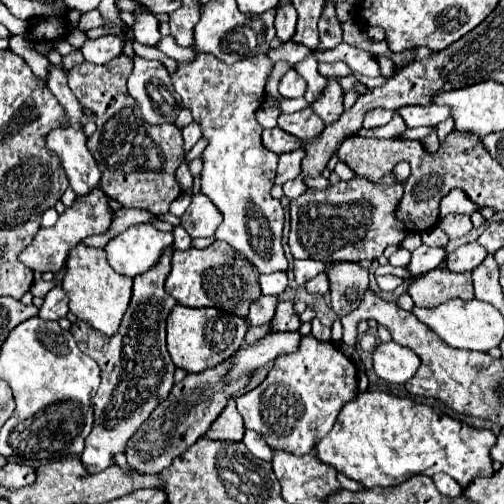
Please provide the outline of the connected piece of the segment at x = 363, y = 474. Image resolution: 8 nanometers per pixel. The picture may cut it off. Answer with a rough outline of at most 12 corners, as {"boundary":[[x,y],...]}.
{"boundary":[[360,392],[316,444],[364,488],[492,476],[492,430]]}

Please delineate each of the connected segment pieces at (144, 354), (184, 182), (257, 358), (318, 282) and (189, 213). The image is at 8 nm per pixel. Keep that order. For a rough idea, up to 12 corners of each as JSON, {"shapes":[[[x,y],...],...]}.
{"shapes":[[[172,248],[134,278],[120,330],[76,320],[102,370],[82,464],[114,454],[174,386],[166,350]],[[188,162],[178,168],[176,176],[182,192],[192,194],[192,174]],[[272,332],[242,348],[226,382],[298,350],[302,334]],[[318,274],[306,284],[306,290],[314,296],[328,292],[328,276]],[[202,192],[180,216],[192,238],[214,236],[220,212]]]}

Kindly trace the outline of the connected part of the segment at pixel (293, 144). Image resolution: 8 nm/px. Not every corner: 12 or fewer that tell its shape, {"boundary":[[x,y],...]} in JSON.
{"boundary":[[280,128],[264,130],[262,144],[274,154],[302,146]]}

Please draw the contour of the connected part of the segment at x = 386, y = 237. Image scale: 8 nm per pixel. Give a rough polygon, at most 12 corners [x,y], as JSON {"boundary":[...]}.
{"boundary":[[402,184],[290,200],[294,258],[376,260],[406,238]]}

